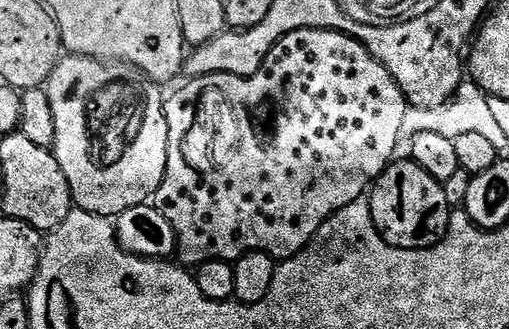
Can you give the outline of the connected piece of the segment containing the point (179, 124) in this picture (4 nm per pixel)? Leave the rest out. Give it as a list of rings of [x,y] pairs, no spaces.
[[[298,29],[294,33],[283,35],[274,49],[270,49],[262,70],[250,77],[214,73],[197,79],[189,78],[187,82],[185,87],[178,88],[173,95],[169,94],[164,105],[168,126],[168,160],[166,177],[156,190],[154,206],[176,230],[179,258],[188,265],[199,265],[207,259],[235,261],[251,251],[264,251],[277,261],[297,255],[302,248],[308,246],[320,226],[331,215],[346,209],[346,205],[365,198],[376,178],[397,158],[396,146],[400,143],[400,135],[402,136],[404,122],[410,110],[409,101],[402,93],[398,81],[390,75],[390,69],[386,69],[382,61],[374,58],[366,45],[346,33],[326,29]]]

